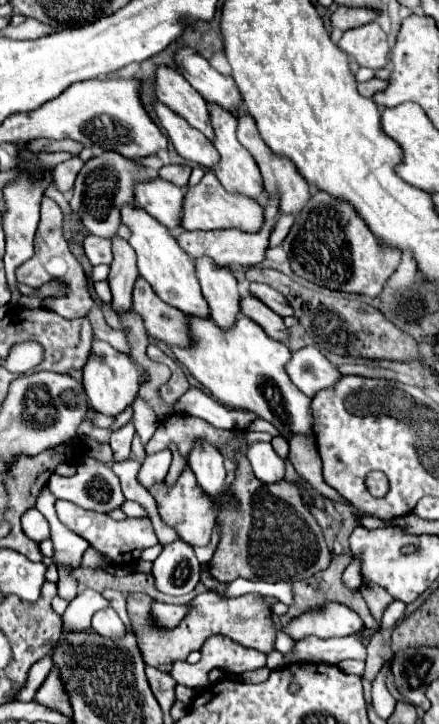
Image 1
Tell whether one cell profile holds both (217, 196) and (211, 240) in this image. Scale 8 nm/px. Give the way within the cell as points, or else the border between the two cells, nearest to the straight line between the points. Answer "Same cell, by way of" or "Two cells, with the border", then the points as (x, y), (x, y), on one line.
Two cells, with the border (184, 230), (210, 231), (237, 228), (246, 232), (260, 231), (262, 226), (264, 226), (264, 209), (261, 207), (260, 201)

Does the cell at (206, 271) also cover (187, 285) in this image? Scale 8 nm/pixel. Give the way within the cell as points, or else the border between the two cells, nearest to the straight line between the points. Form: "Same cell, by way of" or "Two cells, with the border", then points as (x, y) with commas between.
Two cells, with the border (193, 258), (196, 276), (199, 280), (201, 291), (203, 292), (203, 297), (205, 298), (206, 304), (209, 306), (210, 316)

